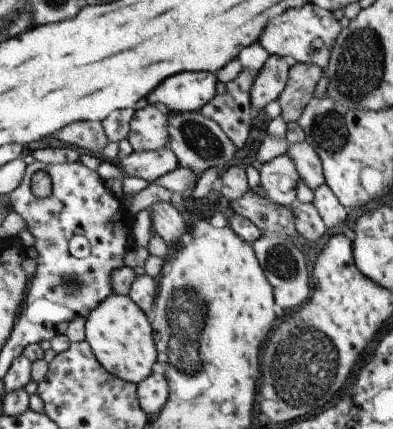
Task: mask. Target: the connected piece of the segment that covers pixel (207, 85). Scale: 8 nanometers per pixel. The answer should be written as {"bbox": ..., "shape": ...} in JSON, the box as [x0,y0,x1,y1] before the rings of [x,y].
{"bbox":[145,73,215,112],"shape":[[[178,73],[162,81],[145,99],[170,112],[199,110],[215,95],[215,73]]]}

